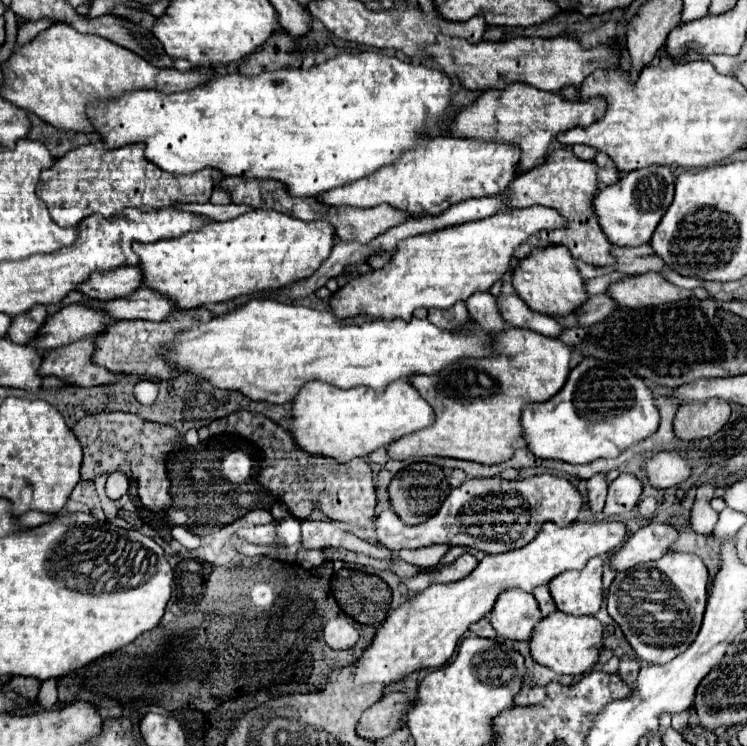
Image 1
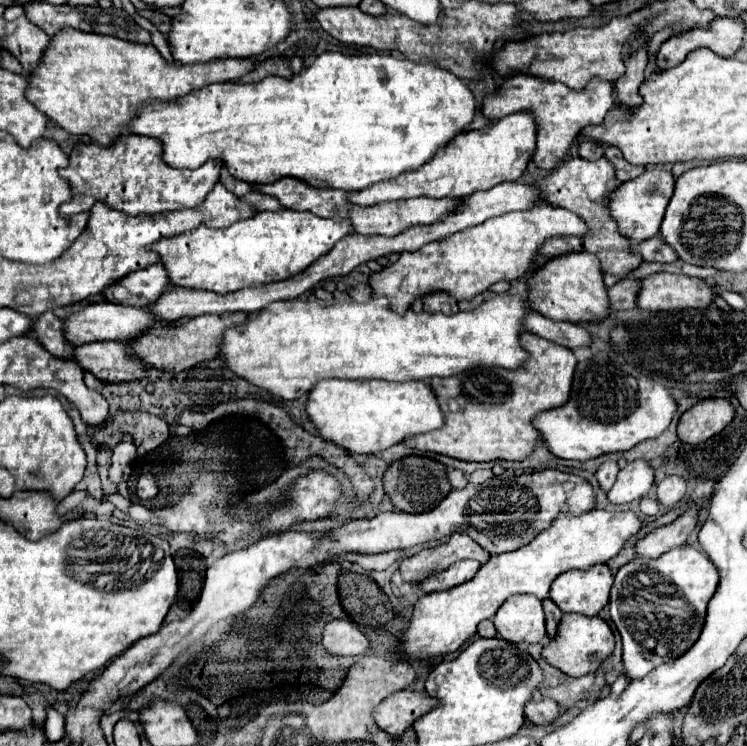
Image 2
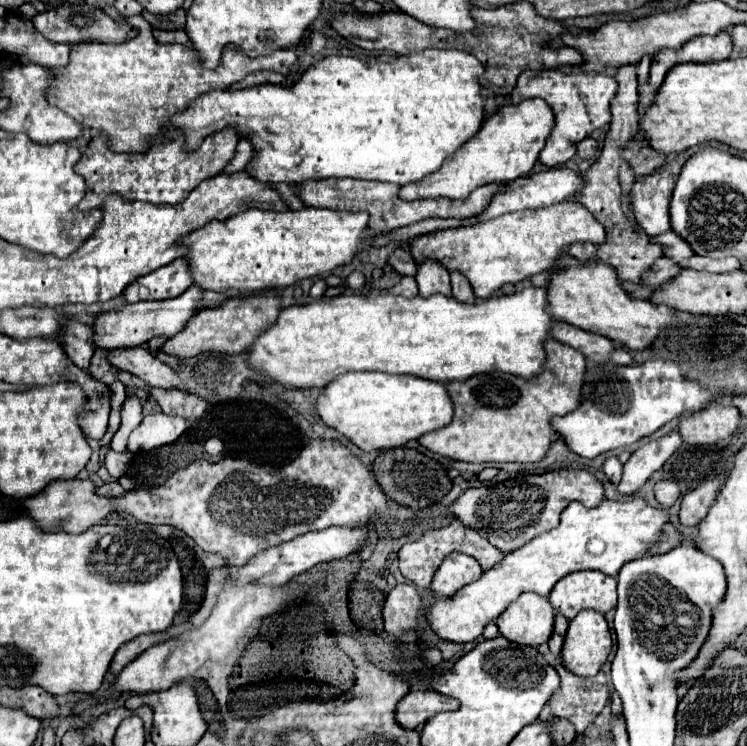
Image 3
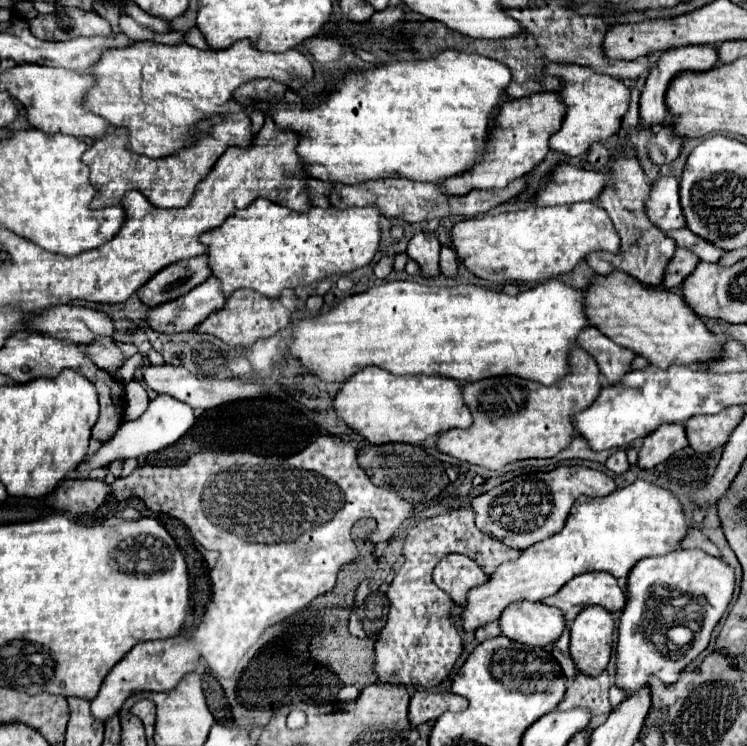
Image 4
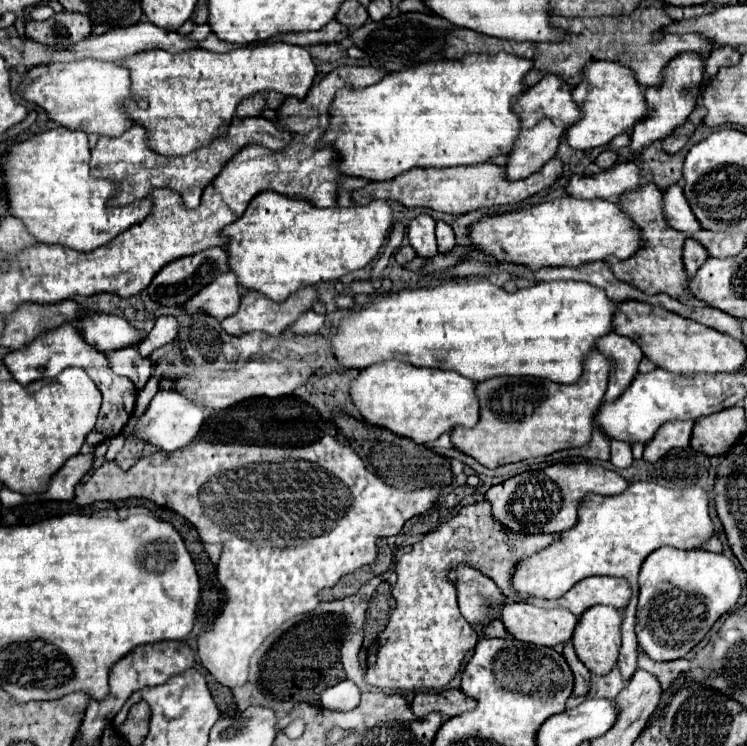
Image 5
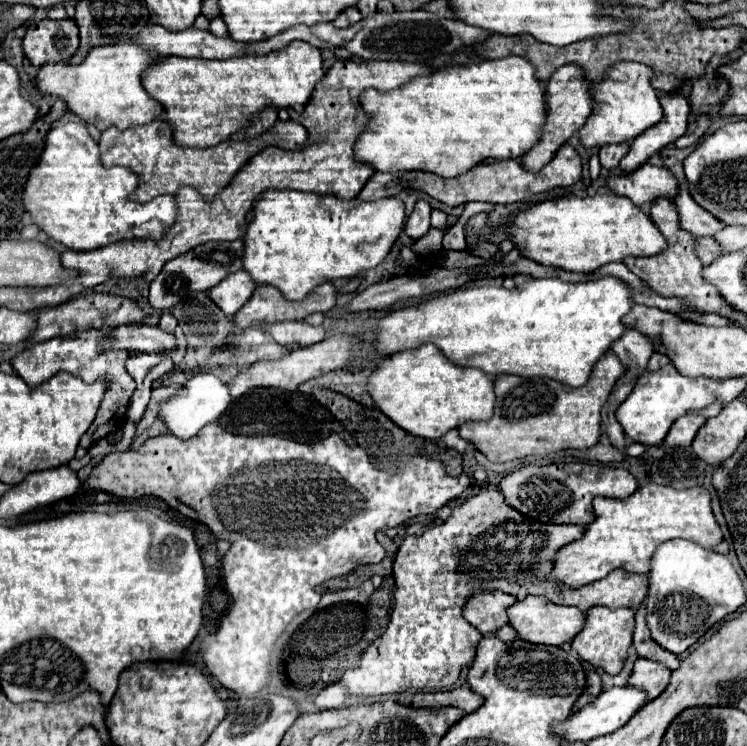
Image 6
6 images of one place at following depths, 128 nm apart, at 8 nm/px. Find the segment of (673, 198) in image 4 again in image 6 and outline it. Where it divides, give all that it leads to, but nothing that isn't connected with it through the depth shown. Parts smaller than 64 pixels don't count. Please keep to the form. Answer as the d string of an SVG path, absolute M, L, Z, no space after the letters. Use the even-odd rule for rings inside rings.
M680 188L680 192L674 198L674 206L680 216L680 228L694 236L714 236L724 224L720 220L714 220L710 212L704 212L688 194L686 188Z

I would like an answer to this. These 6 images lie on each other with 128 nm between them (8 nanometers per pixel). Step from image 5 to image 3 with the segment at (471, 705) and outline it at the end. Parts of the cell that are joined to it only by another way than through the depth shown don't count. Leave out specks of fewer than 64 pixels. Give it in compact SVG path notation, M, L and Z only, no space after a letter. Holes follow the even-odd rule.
M412 690L408 692L398 704L396 704L396 722L406 728L406 730L420 730L430 716L438 712L448 712L456 710L458 700L438 694L434 690L422 692L422 690Z

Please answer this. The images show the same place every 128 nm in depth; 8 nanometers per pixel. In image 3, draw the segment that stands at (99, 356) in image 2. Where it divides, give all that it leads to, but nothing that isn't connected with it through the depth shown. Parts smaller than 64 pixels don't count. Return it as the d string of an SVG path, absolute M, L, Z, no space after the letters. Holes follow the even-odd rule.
M132 346L132 348L116 348L108 352L108 362L124 372L130 372L142 378L150 386L158 388L182 388L180 376L166 364L162 364L148 348Z

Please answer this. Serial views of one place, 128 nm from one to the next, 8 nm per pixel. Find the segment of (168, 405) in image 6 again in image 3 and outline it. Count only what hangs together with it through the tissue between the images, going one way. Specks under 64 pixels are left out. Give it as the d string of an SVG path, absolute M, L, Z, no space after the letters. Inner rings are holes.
M148 414L132 432L128 440L128 450L152 450L174 442L186 430L186 420L180 416Z

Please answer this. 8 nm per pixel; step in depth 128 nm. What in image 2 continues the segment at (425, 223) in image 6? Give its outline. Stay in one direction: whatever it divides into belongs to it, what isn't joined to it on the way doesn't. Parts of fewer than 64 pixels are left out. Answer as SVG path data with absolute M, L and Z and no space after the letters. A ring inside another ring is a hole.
M428 294L424 296L424 310L430 314L436 312L444 312L444 314L456 314L458 312L458 304L452 296L448 294Z

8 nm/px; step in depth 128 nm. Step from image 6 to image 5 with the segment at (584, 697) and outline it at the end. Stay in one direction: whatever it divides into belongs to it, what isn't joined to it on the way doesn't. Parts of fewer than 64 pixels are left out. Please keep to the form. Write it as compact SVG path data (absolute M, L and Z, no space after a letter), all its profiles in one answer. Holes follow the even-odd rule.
M566 642L564 644L564 650L562 650L562 656L566 658L572 674L574 674L574 696L584 696L588 690L590 690L590 672L588 668L578 660L574 648L572 648L572 642Z

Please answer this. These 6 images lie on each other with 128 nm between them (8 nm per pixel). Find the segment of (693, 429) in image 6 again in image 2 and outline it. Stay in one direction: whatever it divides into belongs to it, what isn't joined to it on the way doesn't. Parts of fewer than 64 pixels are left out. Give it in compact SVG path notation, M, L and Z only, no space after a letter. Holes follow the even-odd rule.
M644 460L630 462L624 470L618 472L618 478L608 492L608 502L612 504L628 504L632 500L640 500L648 494L654 484L654 468Z

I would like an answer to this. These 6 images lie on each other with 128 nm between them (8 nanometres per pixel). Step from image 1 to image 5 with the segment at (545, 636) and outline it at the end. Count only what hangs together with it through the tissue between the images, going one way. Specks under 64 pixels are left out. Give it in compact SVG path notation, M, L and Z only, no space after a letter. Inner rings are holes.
M592 606L588 608L576 628L574 628L574 636L572 636L572 644L574 650L580 658L580 662L596 676L604 676L608 674L618 660L618 652L620 652L620 624L622 624L622 612L612 608L612 606Z

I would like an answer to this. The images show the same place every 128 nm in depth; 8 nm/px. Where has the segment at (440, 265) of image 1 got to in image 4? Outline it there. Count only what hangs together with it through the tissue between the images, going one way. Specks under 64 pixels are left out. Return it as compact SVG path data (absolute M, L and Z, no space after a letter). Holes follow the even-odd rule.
M574 202L564 206L532 206L518 212L468 218L452 226L452 246L462 264L492 286L504 282L538 282L570 272L586 254L596 250L618 252L620 238L604 208L596 202Z

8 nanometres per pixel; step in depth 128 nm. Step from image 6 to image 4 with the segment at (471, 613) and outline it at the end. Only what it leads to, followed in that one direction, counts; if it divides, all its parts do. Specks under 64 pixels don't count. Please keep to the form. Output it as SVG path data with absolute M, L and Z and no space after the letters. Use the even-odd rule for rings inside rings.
M448 554L434 568L434 582L440 586L458 606L466 604L470 588L480 586L488 580L482 568L464 554Z

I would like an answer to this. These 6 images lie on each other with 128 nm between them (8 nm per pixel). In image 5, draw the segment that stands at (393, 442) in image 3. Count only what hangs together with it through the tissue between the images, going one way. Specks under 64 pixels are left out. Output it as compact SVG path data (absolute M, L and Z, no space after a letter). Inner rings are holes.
M388 360L364 368L350 384L350 398L366 424L388 428L392 434L426 444L456 426L472 428L480 418L480 406L474 394L474 382L434 368L416 368L404 362Z

